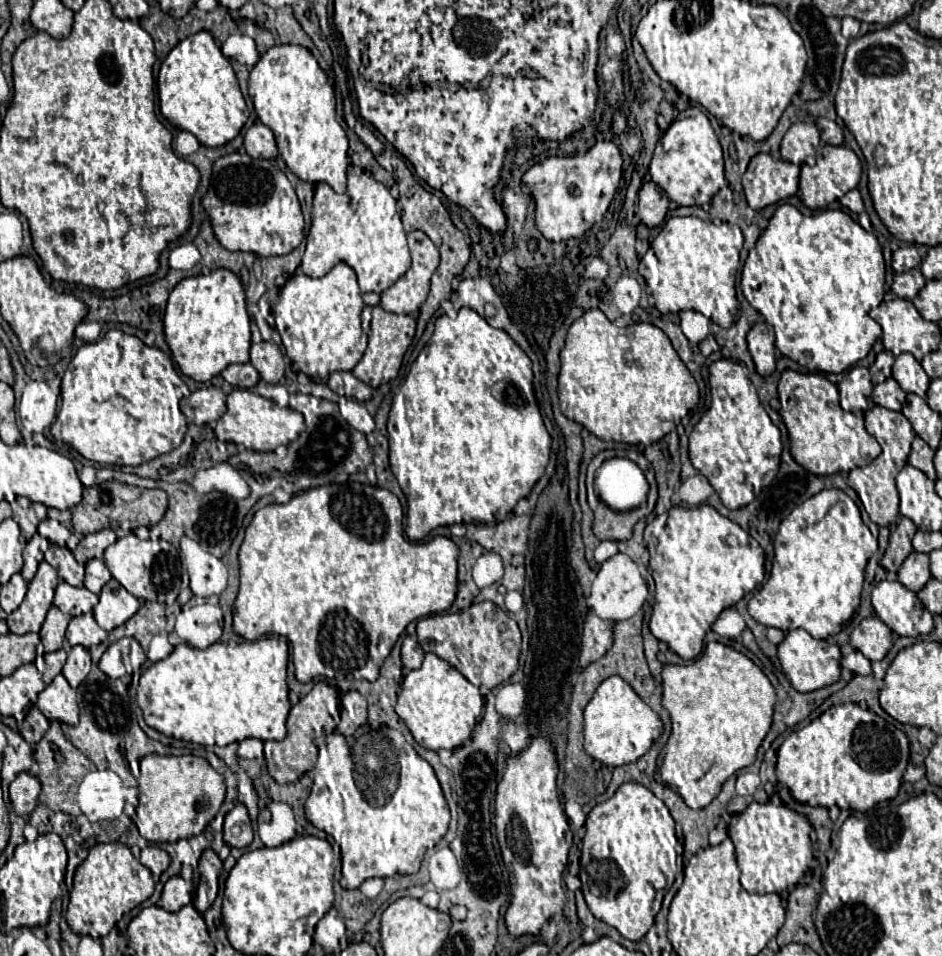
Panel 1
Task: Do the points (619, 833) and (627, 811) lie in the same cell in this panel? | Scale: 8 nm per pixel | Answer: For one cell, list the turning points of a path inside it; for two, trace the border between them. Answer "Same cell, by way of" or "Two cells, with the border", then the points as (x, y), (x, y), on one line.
Same cell, by way of (620, 833)

